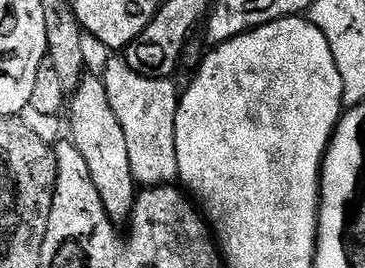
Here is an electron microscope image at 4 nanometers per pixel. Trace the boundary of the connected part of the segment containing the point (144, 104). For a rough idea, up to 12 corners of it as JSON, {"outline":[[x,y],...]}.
{"outline":[[124,57],[104,76],[127,137],[133,182],[178,182],[173,79]]}

